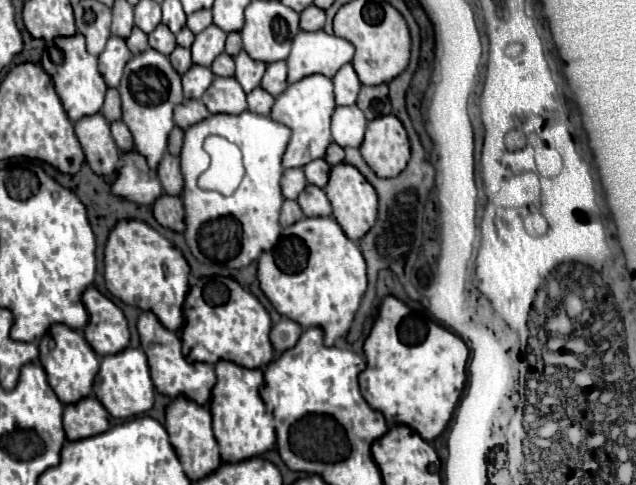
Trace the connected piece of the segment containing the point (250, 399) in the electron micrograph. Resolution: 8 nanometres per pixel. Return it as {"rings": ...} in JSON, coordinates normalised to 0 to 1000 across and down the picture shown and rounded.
{"rings":[[[346,742],[340,751],[340,775],[343,788],[333,804],[330,849],[333,849],[333,882],[346,920],[349,948],[374,953],[428,928],[434,915],[434,887],[431,887],[428,854],[418,845],[418,833],[406,812],[406,796],[415,788],[412,763],[393,763]]]}

